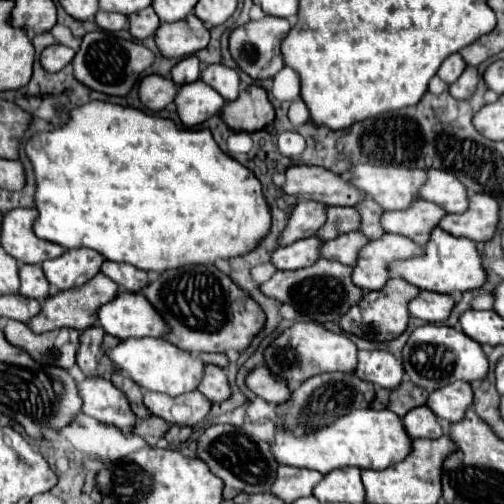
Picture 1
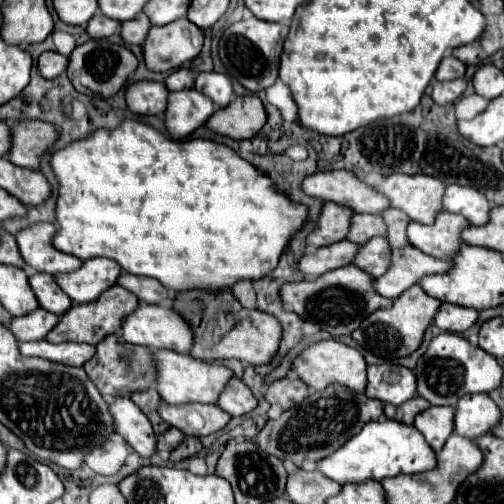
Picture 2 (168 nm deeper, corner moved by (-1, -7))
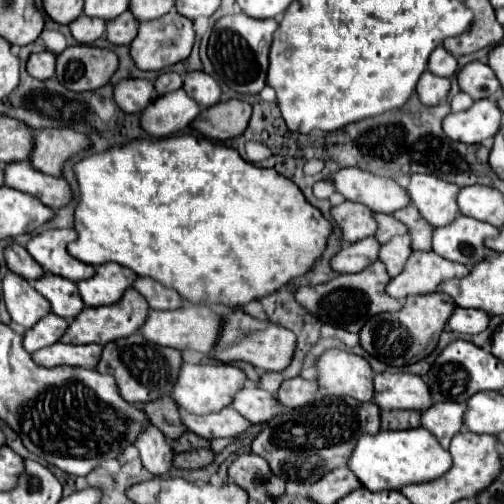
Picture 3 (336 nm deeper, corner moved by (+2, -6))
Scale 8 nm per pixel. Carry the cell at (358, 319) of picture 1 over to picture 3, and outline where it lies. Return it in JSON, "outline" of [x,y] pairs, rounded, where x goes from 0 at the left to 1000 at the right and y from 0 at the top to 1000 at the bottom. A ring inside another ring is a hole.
{"outline":[[[861,577],[849,585],[810,585],[802,609],[778,621],[754,621],[730,633],[730,641],[714,653],[714,685],[750,716],[778,724],[778,728],[806,728],[849,704],[857,681],[877,661],[893,621],[901,617],[905,601],[893,585],[877,577]]]}

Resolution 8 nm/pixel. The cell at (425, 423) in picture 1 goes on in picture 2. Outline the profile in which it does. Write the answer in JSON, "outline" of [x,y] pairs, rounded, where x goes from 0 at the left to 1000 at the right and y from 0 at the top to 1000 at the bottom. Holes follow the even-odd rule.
{"outline":[[[855,806],[823,829],[823,849],[843,865],[847,881],[871,897],[883,873],[899,861],[903,810],[899,806]]]}

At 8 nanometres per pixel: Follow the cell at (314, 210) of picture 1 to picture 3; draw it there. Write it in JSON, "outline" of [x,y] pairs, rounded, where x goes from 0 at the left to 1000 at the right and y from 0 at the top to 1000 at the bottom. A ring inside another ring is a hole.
{"outline":[[[683,399],[667,411],[659,411],[655,423],[679,458],[679,466],[675,466],[679,478],[687,478],[687,482],[706,482],[722,470],[734,470],[746,458],[742,423],[718,403]]]}

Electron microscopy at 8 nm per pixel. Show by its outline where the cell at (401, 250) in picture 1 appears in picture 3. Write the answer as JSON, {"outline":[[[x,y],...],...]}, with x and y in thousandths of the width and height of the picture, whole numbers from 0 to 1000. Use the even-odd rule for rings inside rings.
{"outline":[[[817,498],[810,522],[802,526],[802,542],[774,554],[774,562],[766,565],[766,581],[782,593],[837,585],[849,577],[865,577],[869,562],[881,554],[921,546],[929,546],[929,534],[921,526],[889,518],[861,498]]]}

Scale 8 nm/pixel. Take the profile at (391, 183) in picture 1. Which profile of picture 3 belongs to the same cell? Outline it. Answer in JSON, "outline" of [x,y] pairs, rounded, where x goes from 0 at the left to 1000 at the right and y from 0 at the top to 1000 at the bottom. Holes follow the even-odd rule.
{"outline":[[[833,343],[813,347],[813,363],[806,367],[817,407],[825,407],[833,427],[857,450],[877,450],[901,438],[901,431],[909,427],[905,407],[909,375],[913,371],[901,363],[877,359],[861,347],[833,347]]]}

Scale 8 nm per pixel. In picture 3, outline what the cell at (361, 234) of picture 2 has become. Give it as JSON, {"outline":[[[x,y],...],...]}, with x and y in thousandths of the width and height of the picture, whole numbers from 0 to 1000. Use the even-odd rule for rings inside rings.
{"outline":[[[746,423],[742,427],[746,442],[750,442],[750,454],[746,454],[746,466],[742,474],[754,478],[754,482],[766,482],[774,470],[782,466],[802,466],[806,462],[806,450],[798,442],[790,442],[778,427],[766,427],[766,423]]]}

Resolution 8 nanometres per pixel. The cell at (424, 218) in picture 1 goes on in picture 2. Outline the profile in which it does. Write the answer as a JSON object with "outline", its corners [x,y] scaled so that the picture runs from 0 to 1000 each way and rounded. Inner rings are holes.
{"outline":[[[875,421],[863,437],[863,444],[843,448],[831,440],[815,440],[808,460],[812,460],[812,480],[839,496],[843,504],[855,504],[871,516],[895,516],[919,476],[915,476],[915,460],[919,452],[931,452],[935,440],[915,429],[915,425],[895,425],[895,421]]]}

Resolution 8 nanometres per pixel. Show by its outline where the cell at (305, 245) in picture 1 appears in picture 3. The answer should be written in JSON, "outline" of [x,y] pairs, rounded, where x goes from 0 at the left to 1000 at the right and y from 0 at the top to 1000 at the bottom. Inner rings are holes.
{"outline":[[[726,470],[698,486],[683,486],[659,514],[655,530],[667,542],[706,542],[718,538],[726,526],[750,514],[754,482],[742,470]]]}

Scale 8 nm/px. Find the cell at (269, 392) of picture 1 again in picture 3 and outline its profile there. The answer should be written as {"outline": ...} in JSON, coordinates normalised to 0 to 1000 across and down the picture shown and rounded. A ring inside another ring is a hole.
{"outline":[[[599,748],[567,752],[567,756],[556,764],[552,796],[556,796],[560,804],[567,804],[571,812],[599,808],[599,804],[623,796],[627,772],[631,772],[627,756],[607,756],[607,752],[599,752]]]}

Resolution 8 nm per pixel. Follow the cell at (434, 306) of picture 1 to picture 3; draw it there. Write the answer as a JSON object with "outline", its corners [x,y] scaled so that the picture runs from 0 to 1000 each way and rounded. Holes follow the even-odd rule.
{"outline":[[[905,609],[901,621],[889,633],[889,653],[901,661],[929,661],[929,665],[944,665],[952,657],[960,657],[968,649],[972,625],[948,613],[917,613]]]}

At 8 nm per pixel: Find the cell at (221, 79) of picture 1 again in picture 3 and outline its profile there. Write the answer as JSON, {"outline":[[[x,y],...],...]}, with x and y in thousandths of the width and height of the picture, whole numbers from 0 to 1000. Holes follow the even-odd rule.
{"outline":[[[405,141],[373,145],[365,157],[365,181],[373,181],[373,188],[381,188],[381,196],[389,196],[401,216],[429,208],[440,188],[429,157]]]}

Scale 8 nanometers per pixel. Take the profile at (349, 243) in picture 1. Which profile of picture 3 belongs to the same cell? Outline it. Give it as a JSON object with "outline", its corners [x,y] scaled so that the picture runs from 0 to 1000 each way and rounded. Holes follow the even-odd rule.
{"outline":[[[786,466],[770,482],[754,486],[750,514],[766,526],[766,538],[774,550],[786,550],[813,506],[813,470],[810,466]]]}

